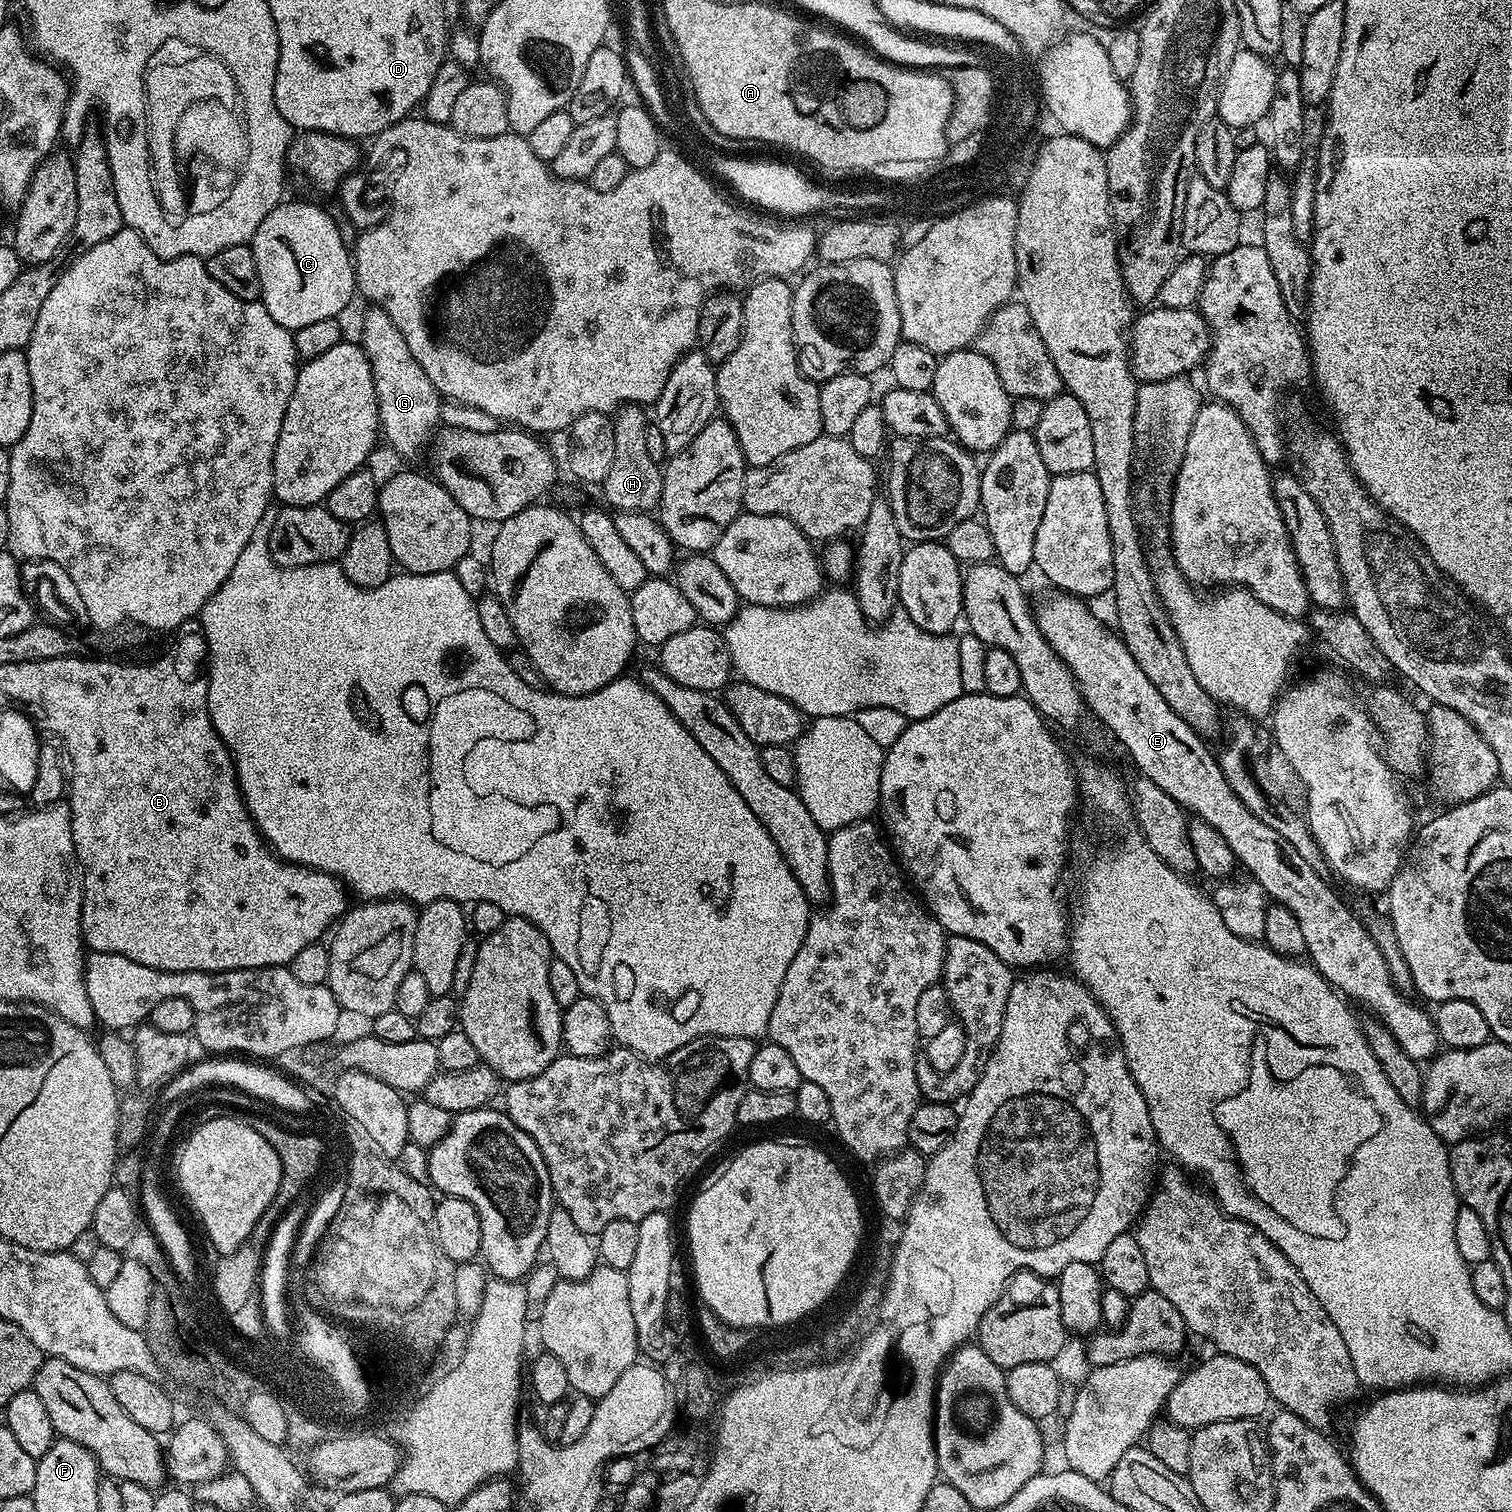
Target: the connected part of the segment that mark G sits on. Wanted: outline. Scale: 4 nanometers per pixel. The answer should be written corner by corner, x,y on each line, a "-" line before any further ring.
372,306
367,309
364,321
360,324
360,336
358,343
364,349
366,358
372,367
372,377
374,378
374,388
378,398
378,414
380,415
380,430
383,439
388,439
388,444
400,456
412,460
420,451
427,449
431,445
441,423
440,406
442,397
436,391
434,382
426,378
426,370
418,366
418,358
410,354
410,346
406,346
406,338
398,331
398,326
390,322
390,318
379,306

